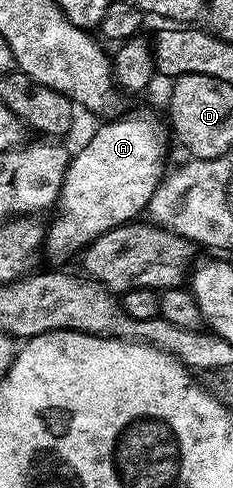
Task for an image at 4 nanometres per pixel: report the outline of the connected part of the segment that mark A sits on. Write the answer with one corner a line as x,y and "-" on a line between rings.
124,117
114,118
112,121
105,121
101,128
82,145
78,151
70,158
69,168
63,177
63,185
61,186
61,196
58,197
55,204
55,212
57,216
53,219
53,224
48,224
45,232
45,241
43,244
44,254
49,254
53,259
69,259
73,254
84,252
85,248
97,240
103,233
107,233
116,227
122,227
125,223
134,222
138,218
137,215
148,208
151,197
157,191
157,186
163,182
163,176
166,174
167,166
165,167
165,131
167,135
167,127
164,122
161,123
157,119
123,119

